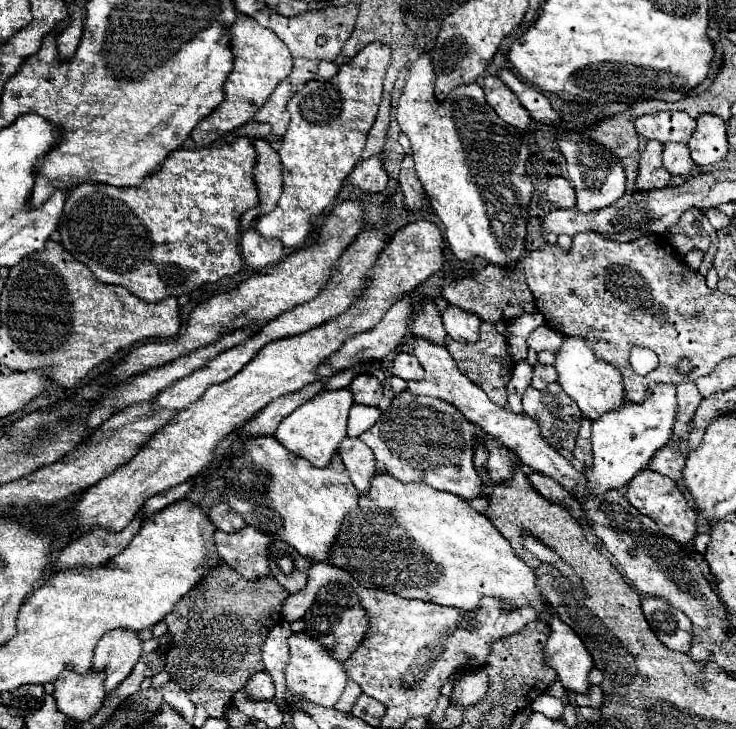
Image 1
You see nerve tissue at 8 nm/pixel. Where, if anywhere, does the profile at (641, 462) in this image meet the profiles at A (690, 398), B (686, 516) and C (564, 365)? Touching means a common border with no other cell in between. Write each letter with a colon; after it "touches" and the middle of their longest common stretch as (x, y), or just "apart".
A: touches (676, 404)
B: touches (634, 475)
C: touches (609, 411)

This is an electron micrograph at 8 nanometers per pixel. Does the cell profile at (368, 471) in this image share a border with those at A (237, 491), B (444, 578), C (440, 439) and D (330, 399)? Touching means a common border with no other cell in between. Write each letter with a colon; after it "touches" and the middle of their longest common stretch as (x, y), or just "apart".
A: touches (350, 477)
B: touches (369, 487)
C: touches (371, 451)
D: touches (339, 445)

